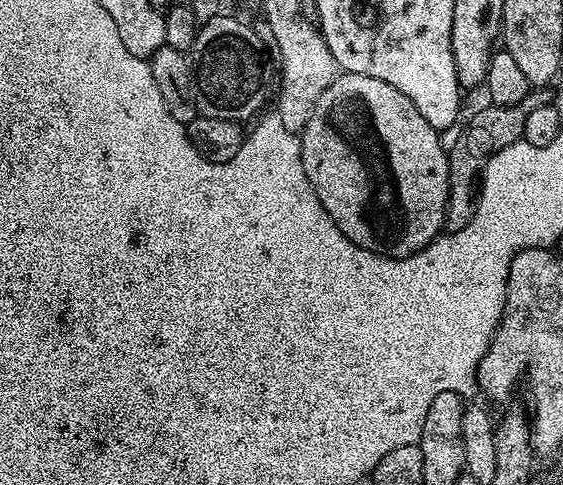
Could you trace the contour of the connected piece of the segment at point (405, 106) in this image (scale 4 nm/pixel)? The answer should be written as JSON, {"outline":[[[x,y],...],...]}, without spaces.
{"outline":[[[341,73],[333,80],[332,85],[315,101],[315,109],[311,109],[311,121],[299,133],[301,140],[301,160],[307,173],[307,181],[315,189],[323,209],[339,225],[339,229],[355,245],[367,249],[371,253],[389,255],[393,259],[401,259],[405,255],[413,255],[423,250],[427,244],[442,234],[445,227],[445,206],[448,203],[448,150],[446,144],[441,144],[442,136],[427,120],[419,114],[419,109],[411,105],[411,101],[395,85],[387,85],[387,81],[379,81],[379,77],[363,77],[359,73]]]}

